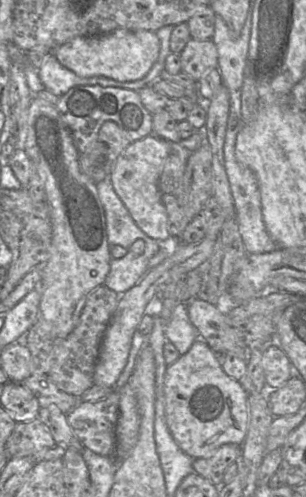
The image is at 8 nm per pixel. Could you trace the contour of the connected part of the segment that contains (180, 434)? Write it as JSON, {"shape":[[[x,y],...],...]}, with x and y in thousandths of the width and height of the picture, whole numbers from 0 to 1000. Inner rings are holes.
{"shape":[[[637,686],[611,710],[592,714],[542,740],[536,757],[539,833],[546,857],[601,911],[627,920],[673,922],[725,895],[791,895],[814,859],[810,797],[788,771],[745,757],[725,742],[719,716],[690,704],[673,686]]]}

